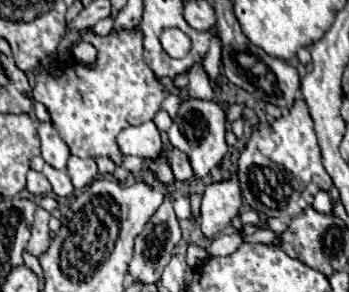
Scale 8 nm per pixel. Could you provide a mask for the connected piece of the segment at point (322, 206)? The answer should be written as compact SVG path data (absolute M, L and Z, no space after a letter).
M324 191L316 193L312 207L314 207L318 213L326 213L326 215L330 215L330 213L332 213L332 199L330 199L330 195L324 193Z

